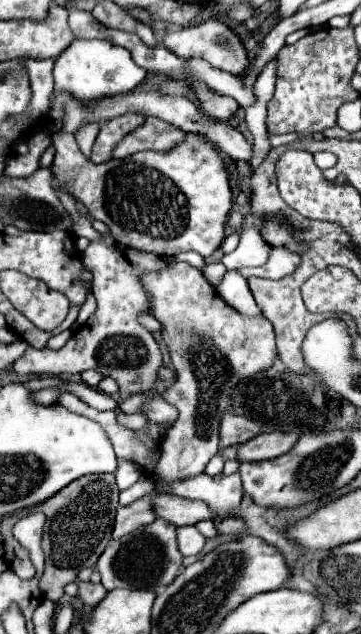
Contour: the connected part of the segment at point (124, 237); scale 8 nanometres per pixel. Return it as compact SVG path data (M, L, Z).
M72 133L54 135L52 141L56 147L52 163L56 185L66 189L78 203L82 203L90 219L100 219L102 223L106 223L118 243L162 257L174 257L182 251L196 251L202 257L210 257L220 247L224 239L224 225L232 209L232 191L222 157L206 139L200 139L198 135L188 135L184 145L174 147L168 153L142 151L126 159L112 159L102 165L96 165L82 155Z

